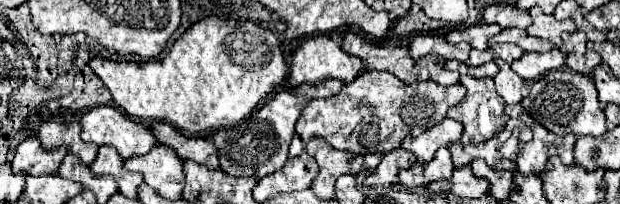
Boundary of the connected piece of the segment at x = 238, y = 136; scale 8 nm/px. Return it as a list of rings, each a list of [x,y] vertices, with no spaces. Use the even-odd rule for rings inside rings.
[[[325,80],[321,84],[303,84],[297,88],[281,90],[271,100],[267,100],[265,106],[259,112],[255,112],[255,116],[239,122],[229,130],[215,132],[213,142],[219,150],[221,170],[227,172],[229,176],[249,176],[249,178],[263,178],[267,174],[281,170],[283,164],[287,162],[289,142],[295,134],[295,124],[305,104],[315,98],[331,98],[341,88],[343,84],[339,80]]]

